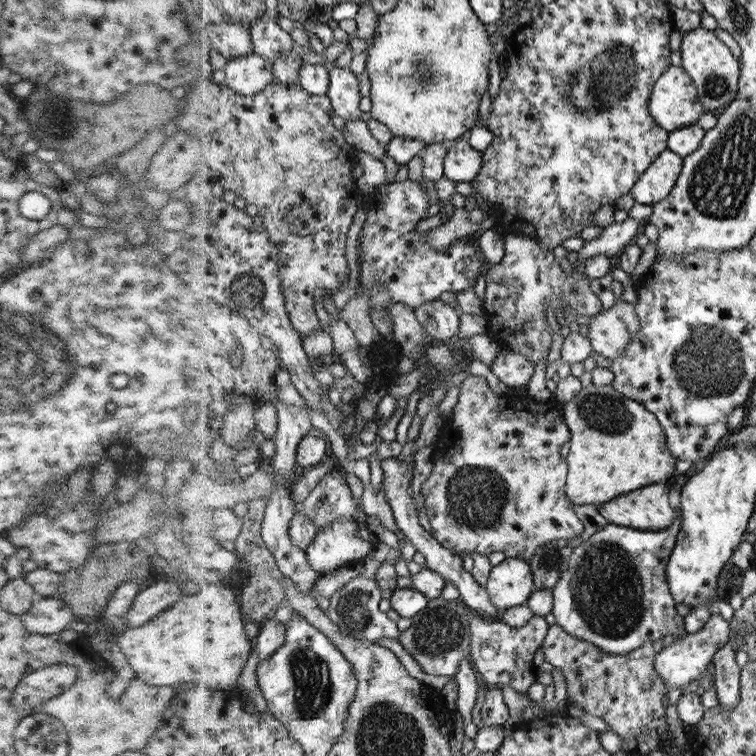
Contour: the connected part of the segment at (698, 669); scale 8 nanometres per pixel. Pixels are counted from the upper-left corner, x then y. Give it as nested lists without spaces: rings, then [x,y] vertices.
[[[711,615],[701,630],[686,635],[684,638],[678,638],[672,646],[663,648],[662,652],[656,656],[655,664],[658,673],[665,678],[666,688],[668,690],[684,689],[694,680],[698,681],[700,674],[707,670],[708,664],[714,660],[714,656],[729,643],[732,631],[733,628],[726,618],[720,615]]]

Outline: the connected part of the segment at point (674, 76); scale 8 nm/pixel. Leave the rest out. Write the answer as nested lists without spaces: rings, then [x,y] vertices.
[[[668,67],[662,80],[654,83],[654,100],[649,100],[649,108],[654,108],[661,128],[672,130],[690,127],[706,112],[698,100],[697,88],[689,73],[682,67]]]

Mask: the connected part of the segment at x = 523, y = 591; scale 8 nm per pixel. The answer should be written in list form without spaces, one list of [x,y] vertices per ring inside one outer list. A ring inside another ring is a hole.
[[[506,557],[490,569],[485,589],[492,604],[501,613],[514,606],[524,605],[535,590],[529,563],[524,559]]]

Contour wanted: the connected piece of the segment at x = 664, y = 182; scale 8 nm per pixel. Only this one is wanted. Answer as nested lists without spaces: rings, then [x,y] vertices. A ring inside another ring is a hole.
[[[665,150],[654,160],[653,165],[630,192],[636,203],[654,205],[667,199],[677,186],[684,167],[684,158],[670,150]]]

